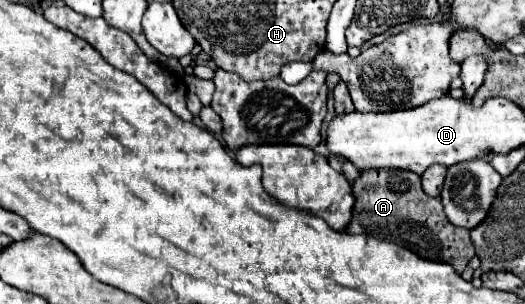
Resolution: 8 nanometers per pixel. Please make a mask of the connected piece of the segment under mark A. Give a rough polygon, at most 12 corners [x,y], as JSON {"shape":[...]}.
{"shape":[[368,169],[352,183],[350,235],[450,263],[474,257],[464,227],[412,171]]}

